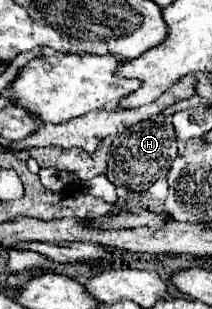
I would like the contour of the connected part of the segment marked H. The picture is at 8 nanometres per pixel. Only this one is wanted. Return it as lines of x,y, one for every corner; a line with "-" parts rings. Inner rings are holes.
161,114
151,116
143,120
141,124
129,126
123,134
115,136
111,152
109,152
107,178
115,186
125,186
125,188
151,186
153,182
169,174
169,168
175,158
177,158
177,140
175,140
171,118
165,118

